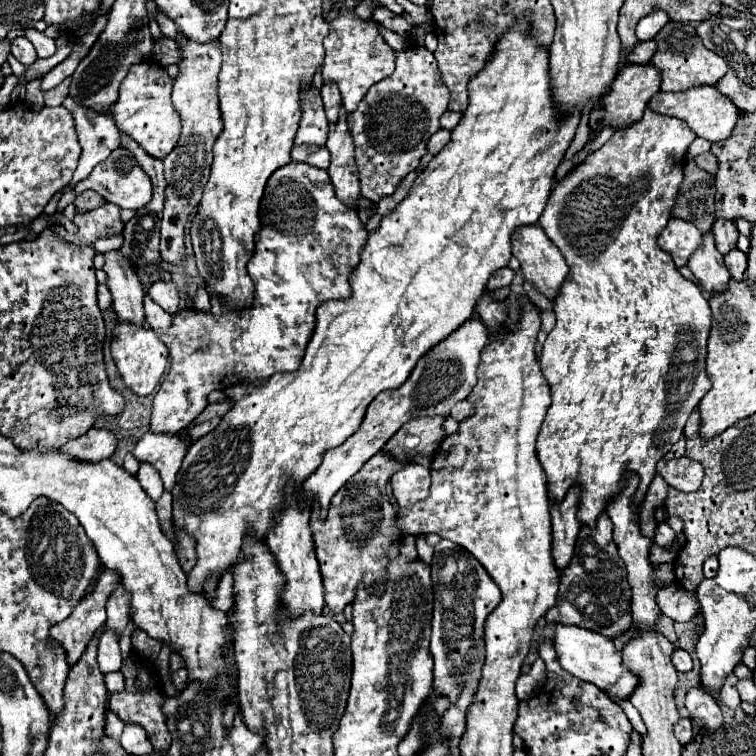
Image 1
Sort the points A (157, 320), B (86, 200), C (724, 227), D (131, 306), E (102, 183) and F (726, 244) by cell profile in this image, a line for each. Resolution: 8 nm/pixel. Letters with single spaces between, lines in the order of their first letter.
A
B
C F
D
E

